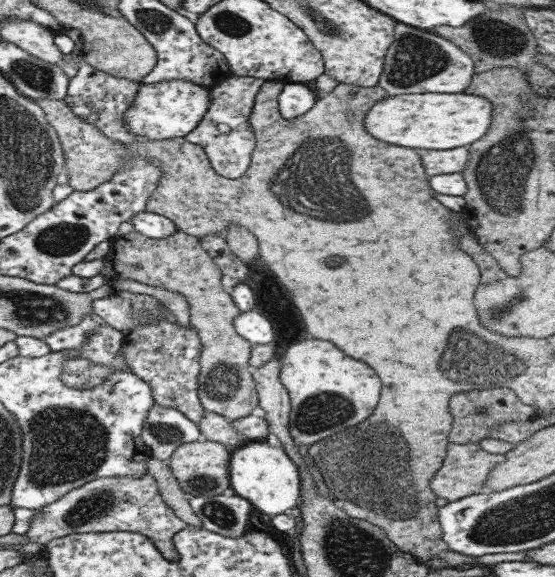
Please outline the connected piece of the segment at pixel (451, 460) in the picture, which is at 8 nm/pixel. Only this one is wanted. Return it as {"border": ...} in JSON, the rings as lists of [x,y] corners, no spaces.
{"border":[[[450,443],[447,453],[442,461],[441,468],[434,473],[431,480],[432,495],[448,502],[459,500],[466,496],[485,492],[484,482],[488,480],[490,470],[496,468],[496,464],[502,462],[505,455],[495,455],[486,452],[478,443]]]}

